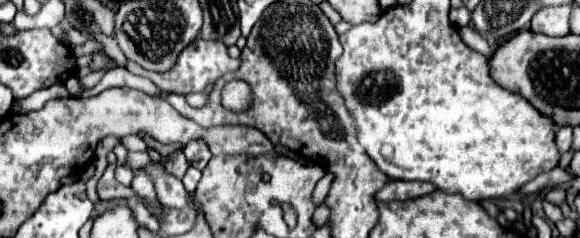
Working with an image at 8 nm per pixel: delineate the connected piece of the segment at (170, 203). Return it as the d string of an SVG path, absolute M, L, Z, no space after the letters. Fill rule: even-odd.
M149 165L145 169L155 181L155 191L161 205L171 209L183 209L189 205L189 193L185 191L183 183L177 177L167 175L161 165Z

